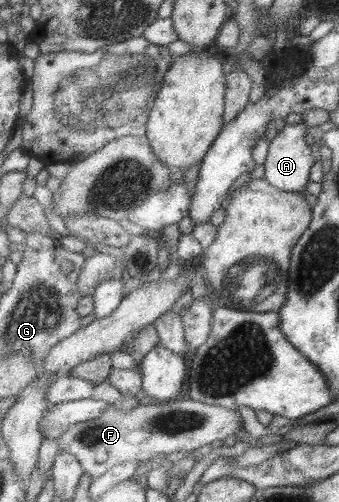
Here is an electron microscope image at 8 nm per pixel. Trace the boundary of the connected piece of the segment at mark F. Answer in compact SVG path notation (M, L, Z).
M189 398L167 400L166 402L142 401L127 411L120 404L105 406L97 417L72 425L57 439L44 438L41 452L41 473L46 475L52 469L59 450L70 451L83 466L91 480L101 477L115 465L127 461L147 462L155 455L175 452L192 452L202 445L225 439L242 427L237 411L220 405L209 405Z

